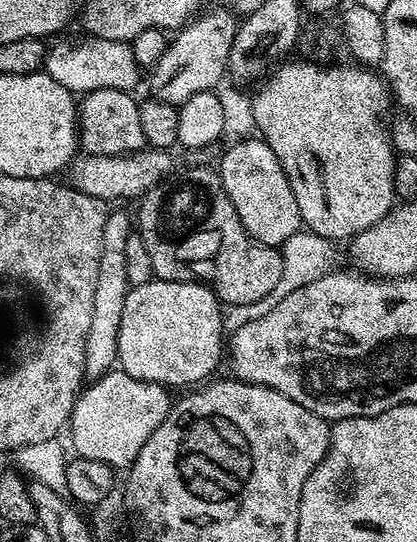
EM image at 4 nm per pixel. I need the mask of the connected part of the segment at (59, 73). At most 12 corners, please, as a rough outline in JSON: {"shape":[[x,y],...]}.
{"shape":[[84,37],[48,49],[45,73],[82,96],[134,91],[126,42]]}

